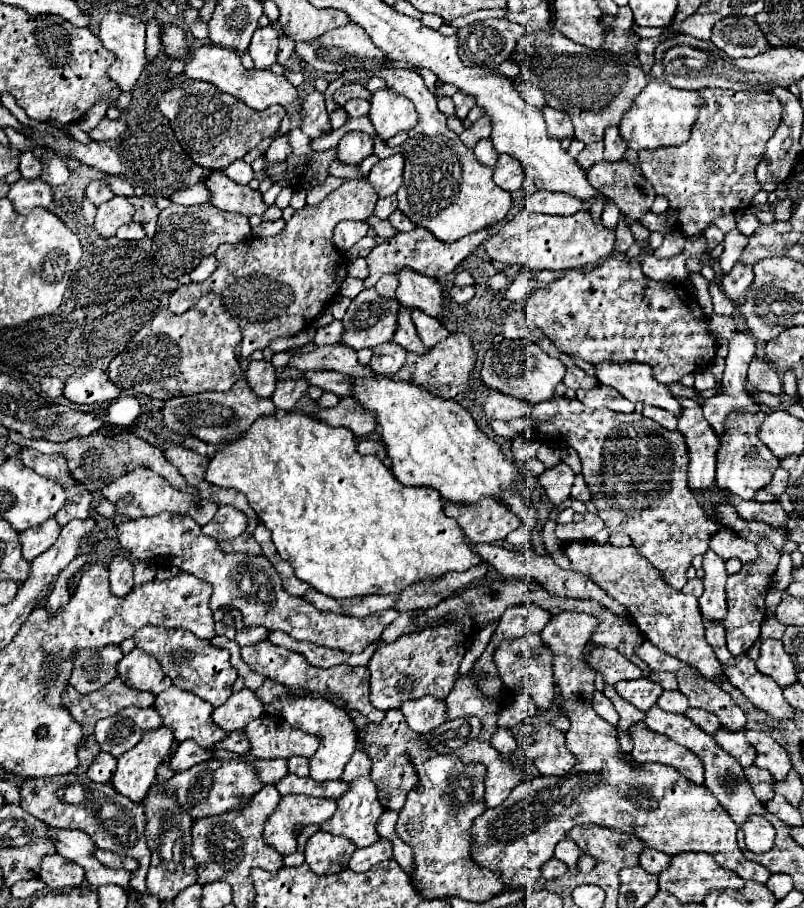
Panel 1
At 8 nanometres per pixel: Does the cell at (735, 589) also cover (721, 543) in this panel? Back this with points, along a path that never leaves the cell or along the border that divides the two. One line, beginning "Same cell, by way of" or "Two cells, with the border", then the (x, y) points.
Two cells, with the border (743, 564), (757, 562), (757, 559), (761, 558), (761, 555), (757, 553), (757, 544)

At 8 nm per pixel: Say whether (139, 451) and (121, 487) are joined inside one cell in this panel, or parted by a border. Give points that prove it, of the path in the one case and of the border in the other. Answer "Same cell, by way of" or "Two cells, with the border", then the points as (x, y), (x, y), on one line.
Two cells, with the border (101, 484), (116, 480), (116, 478), (120, 478), (120, 476), (124, 476), (124, 474), (139, 467), (153, 470), (168, 482)

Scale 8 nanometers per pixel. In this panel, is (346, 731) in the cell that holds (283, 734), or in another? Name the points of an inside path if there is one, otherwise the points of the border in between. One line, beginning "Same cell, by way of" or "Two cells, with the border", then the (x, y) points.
Two cells, with the border (281, 717), (294, 728), (299, 728), (320, 739), (318, 749), (309, 759)

